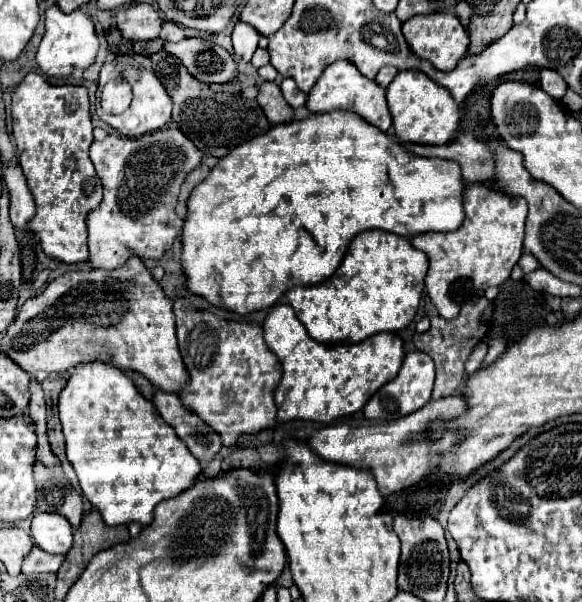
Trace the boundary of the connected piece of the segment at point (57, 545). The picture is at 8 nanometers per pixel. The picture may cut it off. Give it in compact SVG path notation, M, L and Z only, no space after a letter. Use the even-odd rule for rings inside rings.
M38 513L32 519L32 539L46 553L68 553L74 529L58 513Z

